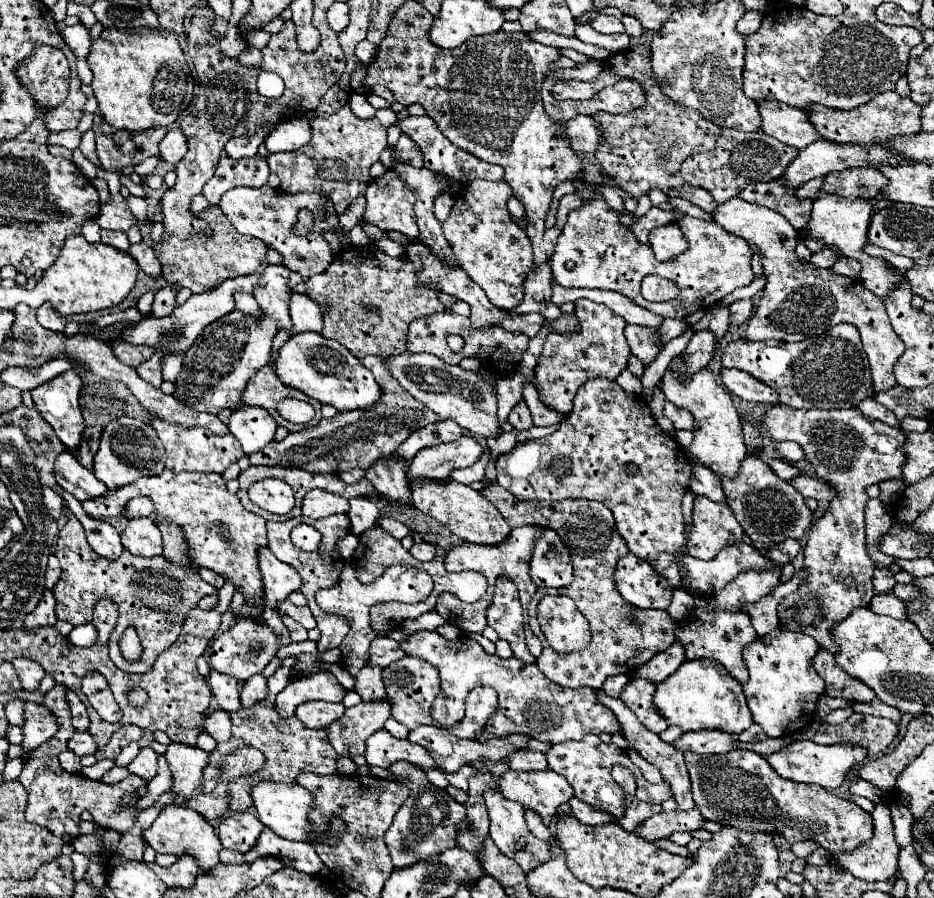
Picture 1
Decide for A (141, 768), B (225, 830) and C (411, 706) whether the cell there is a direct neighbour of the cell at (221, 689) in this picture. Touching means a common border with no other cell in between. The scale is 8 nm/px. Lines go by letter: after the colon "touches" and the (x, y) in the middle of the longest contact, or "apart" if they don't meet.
A: apart
B: apart
C: apart

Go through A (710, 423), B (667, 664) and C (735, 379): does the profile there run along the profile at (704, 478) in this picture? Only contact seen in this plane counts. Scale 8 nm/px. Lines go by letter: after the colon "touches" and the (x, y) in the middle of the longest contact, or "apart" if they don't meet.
A: touches (712, 470)
B: apart
C: apart

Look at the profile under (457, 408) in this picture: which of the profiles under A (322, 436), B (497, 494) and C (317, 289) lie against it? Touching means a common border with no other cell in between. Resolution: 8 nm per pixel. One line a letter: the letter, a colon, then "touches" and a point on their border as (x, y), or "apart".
A: touches (407, 390)
B: apart
C: touches (394, 354)

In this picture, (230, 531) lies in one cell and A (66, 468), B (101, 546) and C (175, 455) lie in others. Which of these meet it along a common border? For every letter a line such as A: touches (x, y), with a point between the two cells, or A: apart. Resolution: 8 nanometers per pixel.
A: touches (95, 497)
B: touches (90, 515)
C: touches (193, 471)

